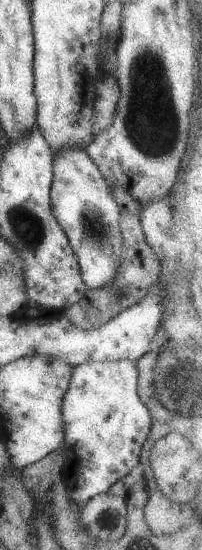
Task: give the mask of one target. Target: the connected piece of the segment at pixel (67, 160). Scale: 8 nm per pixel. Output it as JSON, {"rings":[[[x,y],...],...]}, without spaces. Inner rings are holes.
{"rings":[[[73,146],[53,154],[50,206],[76,257],[79,275],[87,290],[102,290],[114,281],[122,261],[120,207],[99,168],[84,150]]]}

